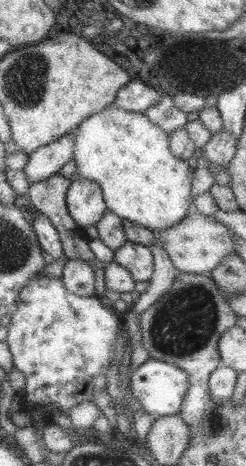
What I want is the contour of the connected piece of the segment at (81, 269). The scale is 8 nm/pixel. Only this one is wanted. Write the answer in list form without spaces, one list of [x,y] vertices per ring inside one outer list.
[[[70,259],[63,270],[62,281],[69,292],[77,296],[93,297],[95,290],[95,272],[85,260]]]

